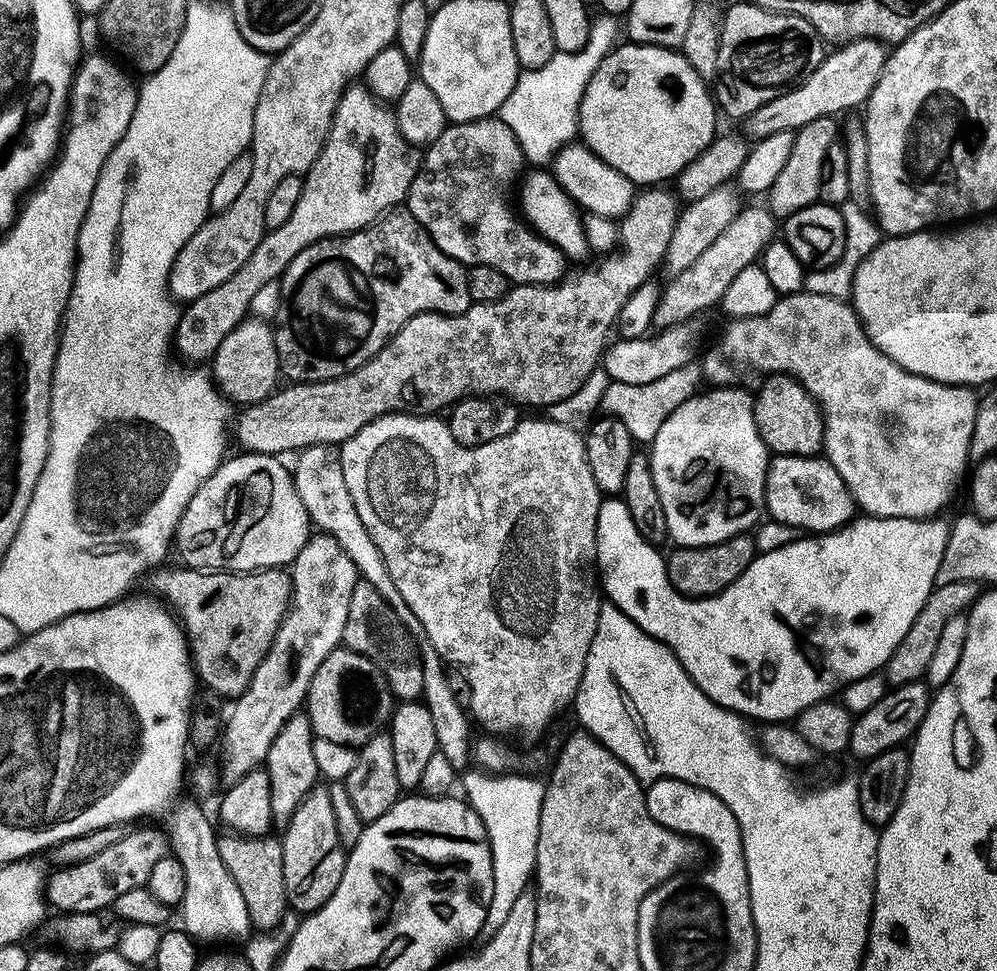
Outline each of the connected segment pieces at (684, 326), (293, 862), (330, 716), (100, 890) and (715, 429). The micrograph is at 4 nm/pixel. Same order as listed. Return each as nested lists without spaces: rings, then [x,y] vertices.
[[[692,317],[649,336],[613,341],[601,357],[602,370],[611,381],[624,384],[640,385],[658,380],[695,359],[694,352],[704,330],[701,320],[701,317]]]
[[[317,786],[302,798],[298,810],[288,819],[280,840],[282,846],[282,878],[286,882],[288,903],[300,914],[315,912],[326,899],[324,880],[319,876],[320,867],[332,856],[340,844],[340,828],[336,825],[336,808],[332,796],[323,786]]]
[[[344,646],[335,648],[328,655],[328,664],[318,666],[310,682],[306,715],[312,727],[312,735],[359,750],[391,721],[393,692],[382,670],[371,658],[351,652]]]
[[[140,828],[137,832],[132,832],[129,836],[124,836],[121,840],[116,840],[113,844],[105,846],[101,852],[96,852],[93,856],[88,856],[85,860],[80,860],[77,864],[72,864],[69,868],[60,868],[53,871],[46,881],[46,900],[49,905],[57,908],[56,912],[86,914],[87,912],[103,913],[103,908],[111,909],[121,894],[136,887],[145,887],[150,874],[154,871],[154,865],[162,862],[164,856],[169,855],[170,845],[167,835],[156,828]]]
[[[695,398],[685,401],[662,422],[650,443],[654,486],[665,487],[664,472],[680,472],[699,460],[704,460],[708,471],[697,500],[688,496],[670,504],[668,535],[673,545],[685,548],[701,548],[747,533],[752,530],[748,528],[759,522],[760,512],[762,516],[766,508],[764,483],[770,453],[756,429],[754,408],[740,408],[740,412],[724,416],[724,420],[720,420],[720,416],[704,416],[700,408],[704,408],[704,404]]]

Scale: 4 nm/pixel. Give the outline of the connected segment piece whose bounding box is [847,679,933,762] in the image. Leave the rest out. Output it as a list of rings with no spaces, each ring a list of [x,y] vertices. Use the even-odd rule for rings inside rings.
[[[923,679],[893,687],[885,692],[882,702],[870,706],[870,710],[859,713],[853,719],[847,751],[853,752],[860,762],[867,762],[886,750],[901,747],[905,742],[911,741],[926,718],[928,708],[932,705],[932,697],[929,685]]]

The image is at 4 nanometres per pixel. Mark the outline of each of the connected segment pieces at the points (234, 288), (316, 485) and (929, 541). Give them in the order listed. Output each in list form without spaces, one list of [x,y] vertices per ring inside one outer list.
[[[363,83],[348,84],[333,112],[332,125],[328,128],[328,137],[324,140],[322,150],[303,177],[301,197],[294,206],[294,212],[290,214],[286,222],[282,223],[282,226],[272,231],[265,231],[262,242],[258,242],[254,254],[250,254],[250,258],[246,258],[246,262],[242,262],[242,266],[238,266],[238,270],[230,274],[226,282],[222,282],[224,288],[214,286],[214,290],[202,294],[181,311],[180,322],[176,326],[176,333],[180,335],[178,344],[184,344],[184,348],[192,348],[192,352],[203,352],[206,357],[209,357],[212,344],[214,348],[220,346],[222,340],[236,326],[243,323],[245,317],[249,315],[248,307],[251,306],[252,299],[267,284],[275,285],[284,275],[289,262],[299,252],[306,250],[314,242],[325,240],[327,236],[343,236],[356,232],[359,228],[365,228],[385,212],[407,201],[408,191],[414,182],[416,171],[420,168],[422,156],[401,134],[395,115],[384,108],[387,107],[375,96],[369,94]]]
[[[312,445],[301,449],[297,453],[295,466],[292,466],[295,488],[298,490],[299,497],[302,498],[303,505],[306,506],[309,521],[315,527],[317,525],[319,531],[335,538],[350,560],[354,562],[361,579],[384,598],[397,619],[408,628],[408,631],[413,634],[423,633],[422,622],[418,622],[414,611],[410,610],[410,606],[404,602],[398,586],[394,586],[394,580],[390,576],[381,551],[370,538],[366,526],[362,525],[362,520],[358,517],[358,512],[354,507],[353,498],[346,487],[346,480],[342,475],[339,463],[333,455],[330,456],[329,452],[331,451],[325,445]]]
[[[604,498],[600,501],[598,510],[598,522],[596,523],[596,567],[598,569],[598,584],[603,595],[626,618],[630,618],[646,634],[650,634],[658,642],[665,644],[671,652],[676,653],[680,664],[699,688],[704,691],[715,704],[721,708],[727,708],[729,712],[735,712],[741,717],[753,716],[759,722],[788,722],[800,715],[804,708],[811,704],[817,704],[820,700],[827,700],[833,694],[839,693],[845,684],[854,682],[863,676],[871,676],[879,673],[887,665],[888,660],[894,654],[898,642],[906,638],[906,630],[910,630],[914,618],[922,610],[926,598],[936,587],[936,575],[938,566],[942,562],[942,554],[946,550],[948,541],[949,521],[944,518],[921,518],[911,520],[905,516],[869,516],[861,515],[853,518],[842,528],[836,528],[832,532],[808,534],[804,540],[792,540],[781,548],[772,548],[769,552],[761,551],[746,566],[746,570],[730,586],[718,593],[717,596],[702,596],[693,598],[683,596],[670,582],[665,557],[660,556],[661,549],[655,544],[646,542],[642,534],[634,526],[634,518],[630,518],[630,510],[626,510],[626,502],[623,498]]]

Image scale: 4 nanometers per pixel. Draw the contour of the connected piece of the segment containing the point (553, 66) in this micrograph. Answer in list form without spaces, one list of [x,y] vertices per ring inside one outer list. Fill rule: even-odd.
[[[556,52],[538,70],[523,69],[516,77],[514,90],[500,107],[498,118],[518,138],[520,149],[529,163],[534,162],[532,164],[536,166],[549,163],[562,147],[577,137],[582,94],[602,61],[601,56]]]

